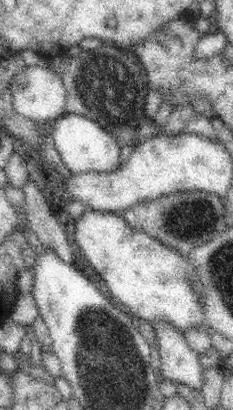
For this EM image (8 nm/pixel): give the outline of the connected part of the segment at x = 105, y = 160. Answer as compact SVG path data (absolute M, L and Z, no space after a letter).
M65 114L53 123L50 131L53 144L67 169L72 173L95 171L111 173L121 165L121 150L123 142L117 140L115 134L99 126L93 119L75 114Z

